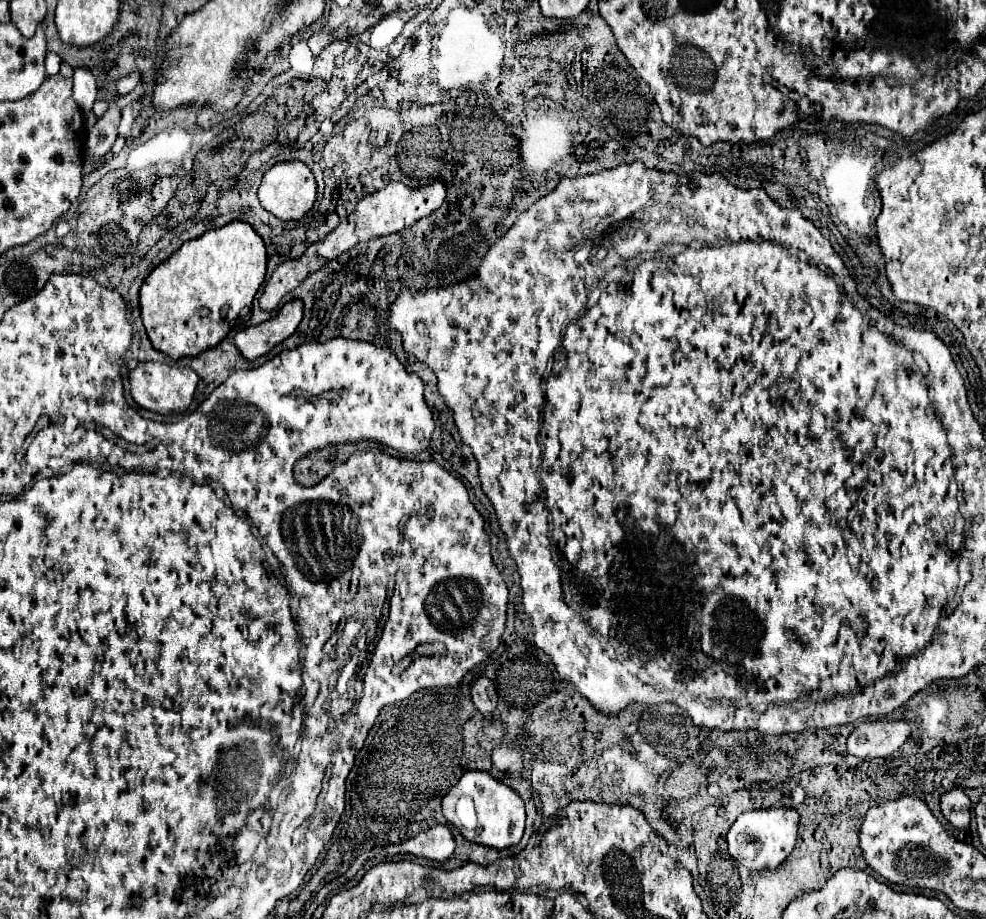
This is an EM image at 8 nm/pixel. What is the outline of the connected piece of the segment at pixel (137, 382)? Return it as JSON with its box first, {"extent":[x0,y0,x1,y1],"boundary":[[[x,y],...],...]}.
{"extent":[129,361,197,415],"boundary":[[[141,361],[131,373],[129,373],[129,385],[131,385],[131,397],[135,403],[143,409],[169,415],[169,413],[183,413],[191,401],[197,387],[197,373],[191,367],[179,367],[169,363],[153,363],[153,361]]]}

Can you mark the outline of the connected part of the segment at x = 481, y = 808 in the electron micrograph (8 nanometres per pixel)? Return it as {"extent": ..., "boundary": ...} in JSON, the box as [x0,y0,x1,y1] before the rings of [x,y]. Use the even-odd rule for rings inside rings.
{"extent":[443,771,525,849],"boundary":[[[469,771],[459,779],[459,783],[443,797],[443,815],[465,839],[495,849],[517,845],[525,829],[523,799],[485,771]]]}

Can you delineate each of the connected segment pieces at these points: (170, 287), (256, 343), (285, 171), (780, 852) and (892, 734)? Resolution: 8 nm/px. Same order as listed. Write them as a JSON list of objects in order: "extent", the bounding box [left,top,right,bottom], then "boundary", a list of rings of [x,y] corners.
[{"extent":[139,221,267,359],"boundary":[[[231,221],[221,229],[213,229],[203,233],[199,239],[187,241],[175,251],[167,261],[163,261],[141,285],[139,291],[139,307],[145,331],[153,343],[153,347],[173,359],[179,357],[195,357],[215,345],[219,345],[227,337],[227,327],[239,315],[243,307],[249,307],[257,289],[265,279],[265,263],[267,253],[263,239],[253,231],[249,223]]]},{"extent":[235,299,303,361],"boundary":[[[299,299],[285,303],[271,321],[247,327],[235,335],[235,345],[243,359],[255,361],[267,355],[275,345],[291,337],[303,319],[303,303]]]},{"extent":[259,161,317,221],"boundary":[[[283,161],[273,165],[259,185],[259,201],[263,209],[273,213],[281,221],[299,221],[317,199],[317,183],[311,169],[301,161]]]},{"extent":[727,809,799,871],"boundary":[[[755,809],[741,813],[727,833],[729,853],[733,855],[735,851],[735,859],[753,871],[779,867],[795,849],[797,823],[799,813],[795,809]]]},{"extent":[847,721,919,757],"boundary":[[[877,721],[861,723],[847,739],[847,751],[855,757],[889,757],[911,735],[919,721]]]}]

